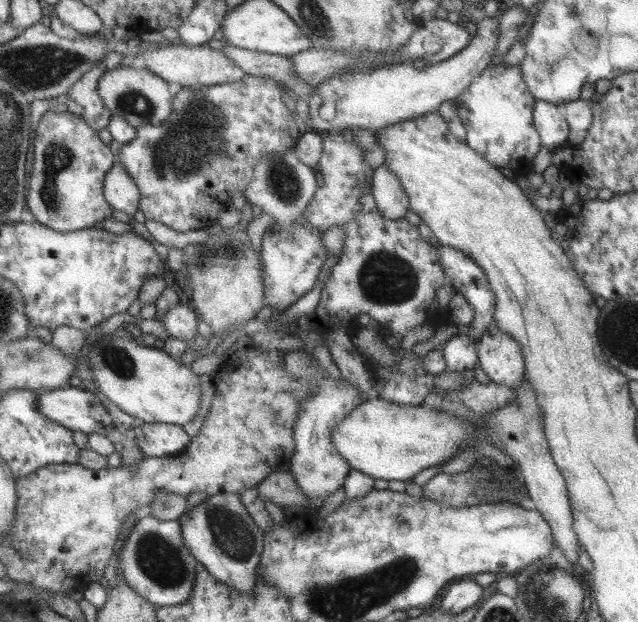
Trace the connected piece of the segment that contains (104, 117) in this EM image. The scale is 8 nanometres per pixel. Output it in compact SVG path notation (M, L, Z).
M104 64L94 65L70 87L66 102L68 112L82 118L96 133L107 128L112 117L97 89L98 79L106 71Z

